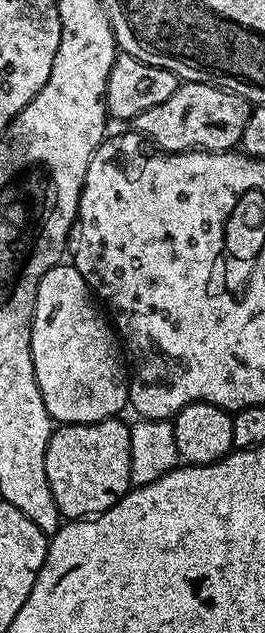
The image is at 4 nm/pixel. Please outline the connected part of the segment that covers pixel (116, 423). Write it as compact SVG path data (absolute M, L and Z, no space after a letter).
M116 417L100 423L69 423L52 430L45 473L60 516L74 521L100 515L131 490L131 427L121 420Z

